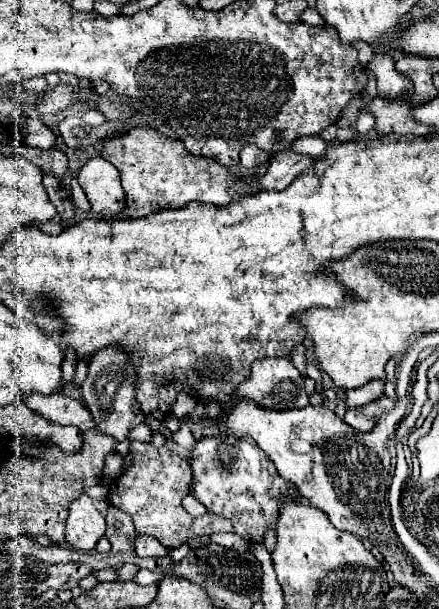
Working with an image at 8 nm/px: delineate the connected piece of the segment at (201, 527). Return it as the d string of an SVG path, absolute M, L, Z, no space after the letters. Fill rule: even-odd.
M133 441L131 443L133 465L109 487L109 503L127 515L131 515L135 531L139 535L155 537L163 547L175 549L181 547L187 539L199 535L213 535L213 533L231 533L233 525L217 515L205 513L201 519L191 517L183 507L181 499L189 491L191 483L191 467L189 461L179 457L175 451L167 447L153 447L149 443Z

